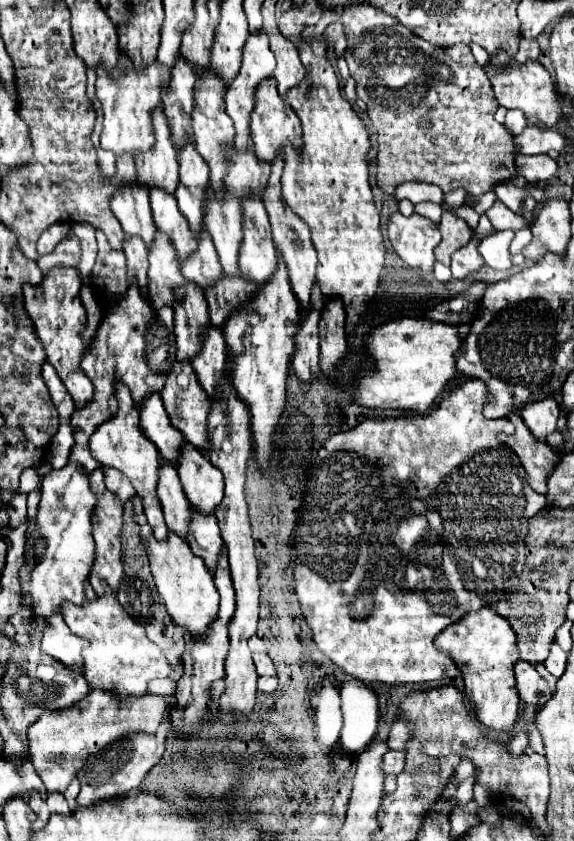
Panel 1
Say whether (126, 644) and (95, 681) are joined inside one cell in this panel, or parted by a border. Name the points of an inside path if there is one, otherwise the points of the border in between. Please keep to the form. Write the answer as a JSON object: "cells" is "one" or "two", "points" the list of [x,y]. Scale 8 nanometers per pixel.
{"cells":"one","points":[[100,670]]}

